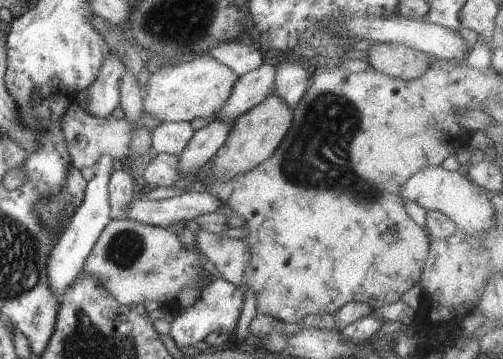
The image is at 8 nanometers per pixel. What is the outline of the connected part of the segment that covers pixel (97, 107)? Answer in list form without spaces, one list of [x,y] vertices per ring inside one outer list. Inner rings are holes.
[[[114,54],[105,57],[99,69],[98,77],[87,87],[88,97],[84,109],[93,116],[103,118],[120,106],[121,81],[124,63]]]

